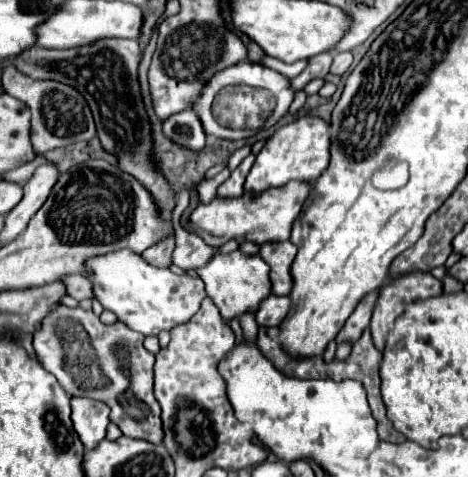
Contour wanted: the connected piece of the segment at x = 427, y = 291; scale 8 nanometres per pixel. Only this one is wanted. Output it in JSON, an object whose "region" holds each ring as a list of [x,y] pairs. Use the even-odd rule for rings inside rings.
{"region":[[[412,273],[404,275],[398,281],[392,281],[380,291],[380,299],[374,307],[374,315],[370,321],[370,331],[372,339],[378,351],[384,351],[388,333],[396,321],[396,317],[404,311],[406,305],[426,299],[426,297],[436,297],[442,295],[442,283],[434,279],[430,273]]]}

